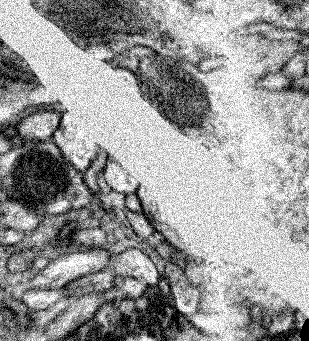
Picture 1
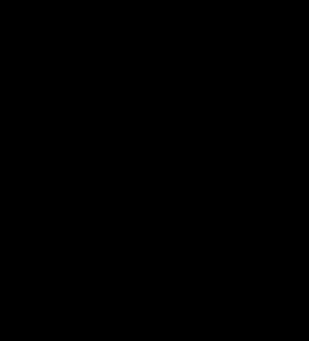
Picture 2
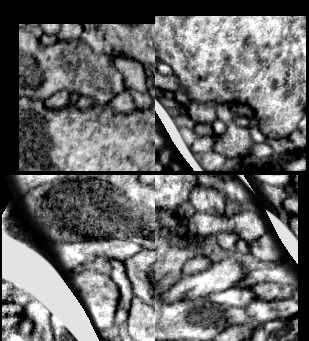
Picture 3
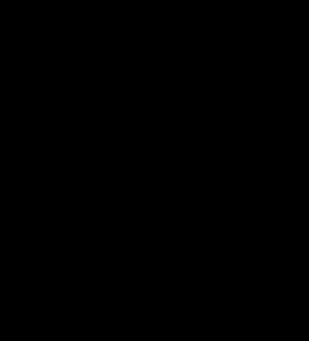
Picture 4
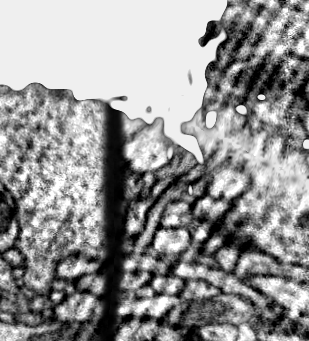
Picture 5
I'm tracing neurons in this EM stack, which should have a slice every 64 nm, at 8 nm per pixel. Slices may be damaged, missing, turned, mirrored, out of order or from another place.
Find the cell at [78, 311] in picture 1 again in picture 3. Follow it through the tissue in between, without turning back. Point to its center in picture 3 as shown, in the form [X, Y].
[235, 336]

